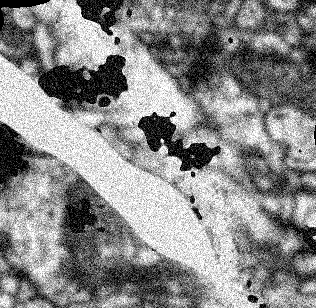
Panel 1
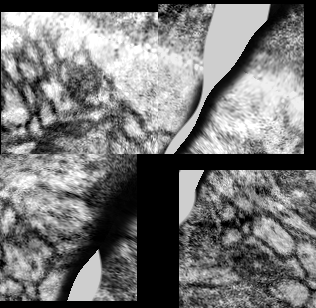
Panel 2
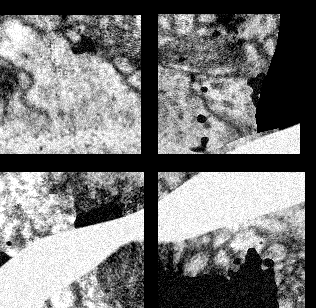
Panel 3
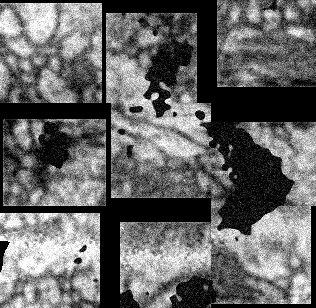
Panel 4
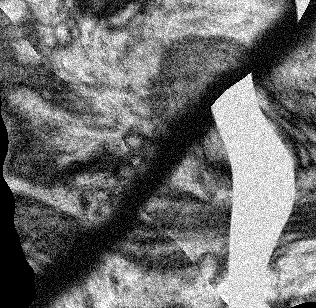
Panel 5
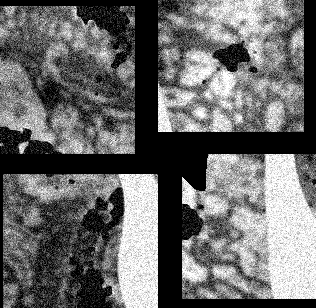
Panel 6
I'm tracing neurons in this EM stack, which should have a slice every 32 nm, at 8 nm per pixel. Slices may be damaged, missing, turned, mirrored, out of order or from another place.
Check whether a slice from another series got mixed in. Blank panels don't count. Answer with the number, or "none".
5

